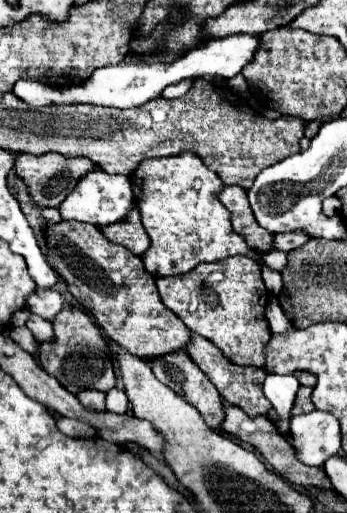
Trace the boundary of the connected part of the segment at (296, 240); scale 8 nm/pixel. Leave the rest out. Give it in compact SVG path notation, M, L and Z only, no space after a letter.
M298 232L280 234L280 236L274 236L274 242L272 242L272 248L270 248L270 250L290 252L290 250L294 250L294 248L300 248L306 240L310 240L310 236L298 236Z

